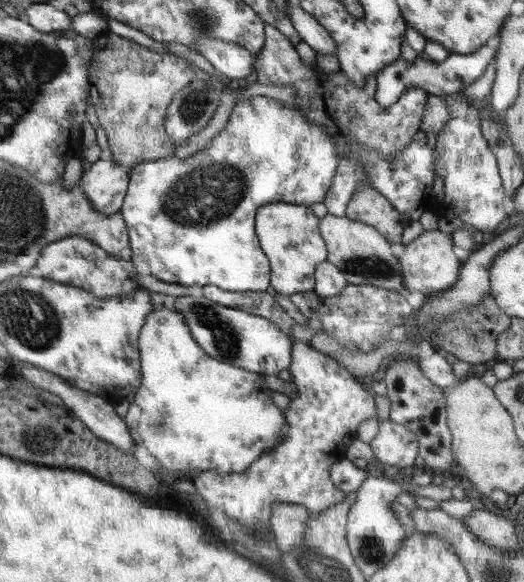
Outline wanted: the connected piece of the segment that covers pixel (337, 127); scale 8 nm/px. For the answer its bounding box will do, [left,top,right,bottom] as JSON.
[255,24,429,217]

